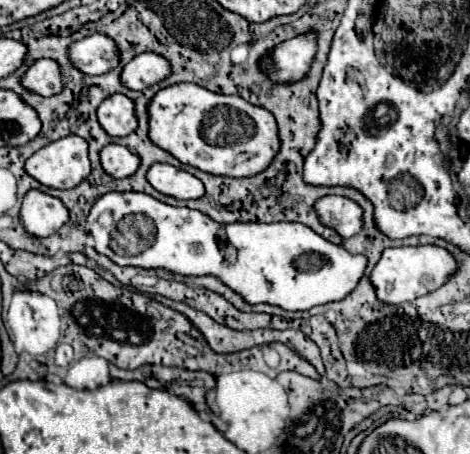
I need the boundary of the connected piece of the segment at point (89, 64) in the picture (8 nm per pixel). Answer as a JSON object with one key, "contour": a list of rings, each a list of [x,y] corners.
{"contour":[[[91,34],[69,46],[69,60],[79,72],[95,76],[113,70],[119,64],[119,52],[105,34]]]}

